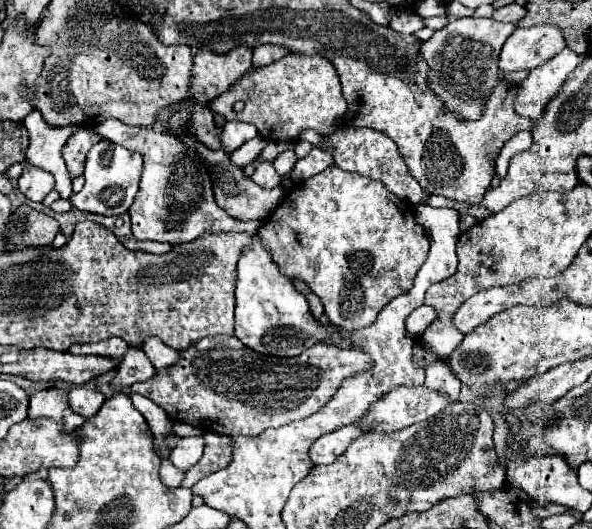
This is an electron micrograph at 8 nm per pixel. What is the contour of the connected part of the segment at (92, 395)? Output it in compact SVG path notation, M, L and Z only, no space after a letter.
M75 386L67 392L69 408L82 415L86 420L99 411L105 400L105 396L97 390Z

